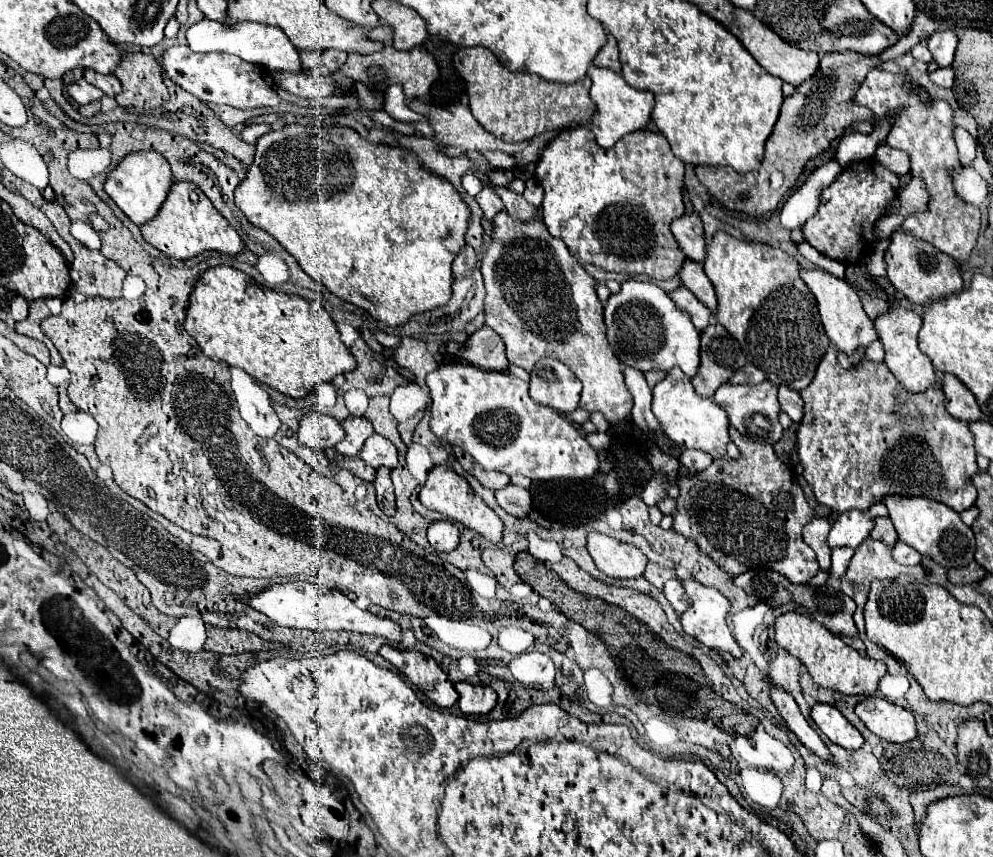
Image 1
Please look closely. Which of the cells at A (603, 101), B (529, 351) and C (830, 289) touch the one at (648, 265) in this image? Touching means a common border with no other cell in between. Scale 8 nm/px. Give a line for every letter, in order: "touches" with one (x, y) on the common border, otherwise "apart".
A: touches (616, 142)
B: touches (560, 239)
C: apart

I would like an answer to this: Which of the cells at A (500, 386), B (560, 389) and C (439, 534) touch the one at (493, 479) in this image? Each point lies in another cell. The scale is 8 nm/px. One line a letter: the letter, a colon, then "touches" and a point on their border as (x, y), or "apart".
A: touches (478, 462)
B: apart
C: apart

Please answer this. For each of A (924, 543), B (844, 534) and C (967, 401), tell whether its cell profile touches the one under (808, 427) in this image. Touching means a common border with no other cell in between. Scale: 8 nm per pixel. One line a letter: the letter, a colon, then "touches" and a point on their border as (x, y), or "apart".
A: touches (923, 496)
B: touches (853, 509)
C: touches (946, 408)

